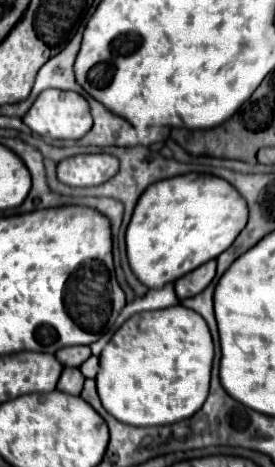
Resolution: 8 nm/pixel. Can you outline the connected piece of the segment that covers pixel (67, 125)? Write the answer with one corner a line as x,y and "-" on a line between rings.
45,89
43,93
39,93
39,97
31,105
31,109
23,115
23,123
31,131
51,137
51,139
81,139
91,129
93,119
91,119
89,103
83,95
79,95
75,91

